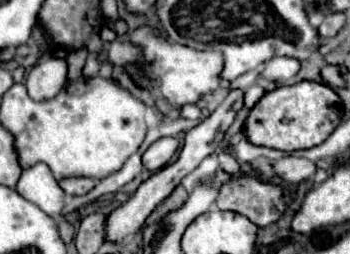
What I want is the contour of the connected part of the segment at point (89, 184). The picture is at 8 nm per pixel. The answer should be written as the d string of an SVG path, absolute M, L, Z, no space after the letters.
M69 177L69 179L59 181L59 187L69 195L85 195L95 187L95 183L97 181L89 177Z

